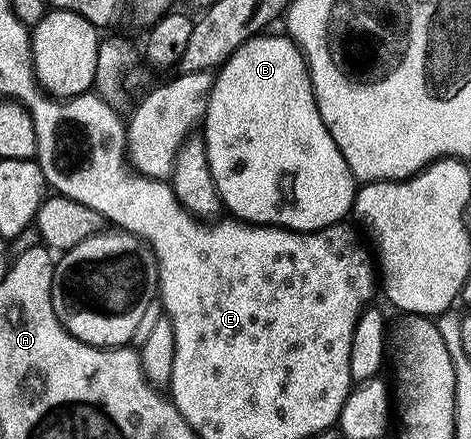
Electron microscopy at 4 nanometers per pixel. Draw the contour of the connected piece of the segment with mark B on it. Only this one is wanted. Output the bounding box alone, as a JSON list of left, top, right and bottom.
[204,33,356,231]

